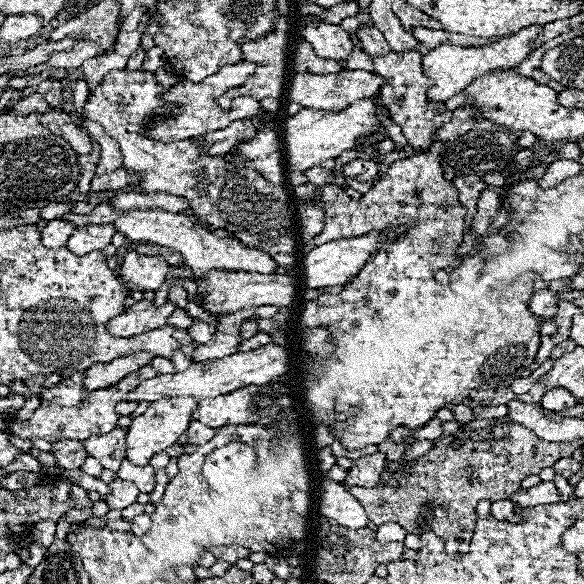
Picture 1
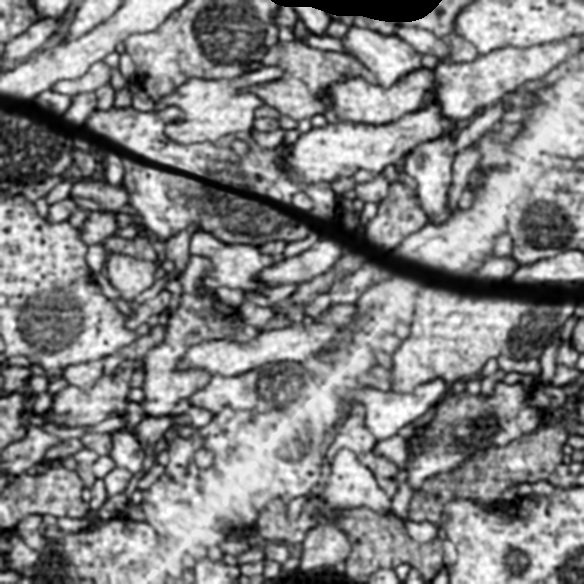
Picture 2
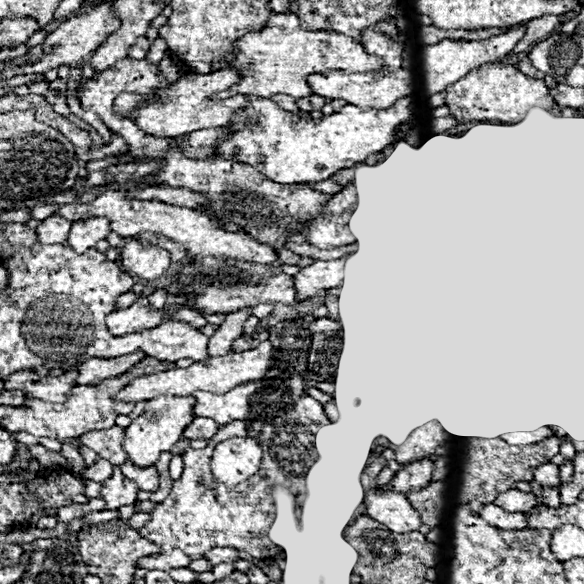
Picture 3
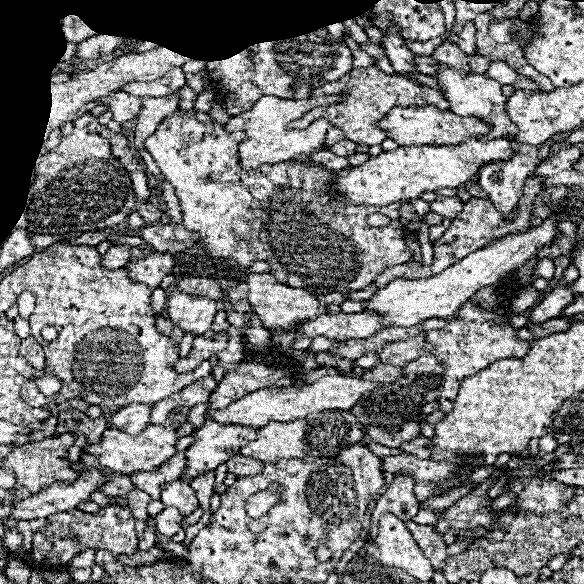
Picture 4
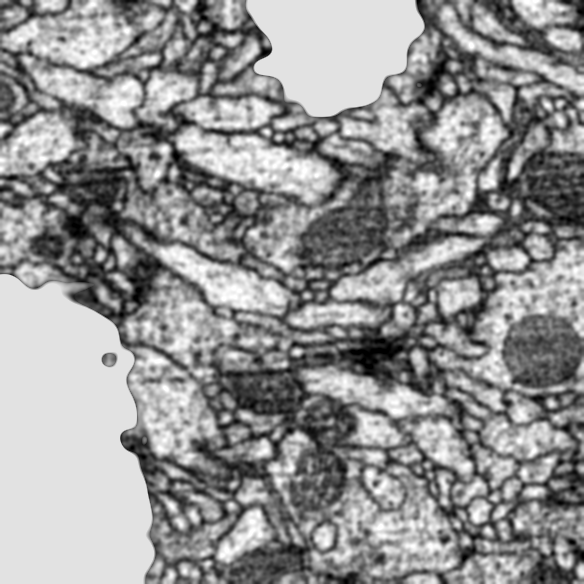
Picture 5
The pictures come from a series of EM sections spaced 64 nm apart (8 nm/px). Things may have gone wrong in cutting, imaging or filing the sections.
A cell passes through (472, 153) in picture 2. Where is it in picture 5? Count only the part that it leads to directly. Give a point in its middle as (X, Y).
(167, 213)

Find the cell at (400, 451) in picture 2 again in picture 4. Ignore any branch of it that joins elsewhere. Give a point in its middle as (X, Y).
(425, 516)

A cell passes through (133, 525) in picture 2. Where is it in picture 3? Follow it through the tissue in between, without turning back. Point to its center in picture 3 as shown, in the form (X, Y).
(110, 551)

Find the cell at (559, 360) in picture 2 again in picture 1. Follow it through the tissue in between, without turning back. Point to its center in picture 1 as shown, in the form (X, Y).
(557, 401)

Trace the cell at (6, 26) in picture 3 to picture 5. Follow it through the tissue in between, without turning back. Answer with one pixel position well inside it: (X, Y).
(569, 41)

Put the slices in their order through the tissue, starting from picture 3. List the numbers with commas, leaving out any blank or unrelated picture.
3, 1, 5, 4, 2

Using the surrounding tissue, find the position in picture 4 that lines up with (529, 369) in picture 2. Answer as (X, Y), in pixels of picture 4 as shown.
(573, 447)

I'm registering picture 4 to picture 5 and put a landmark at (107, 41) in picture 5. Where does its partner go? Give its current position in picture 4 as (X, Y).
(546, 57)

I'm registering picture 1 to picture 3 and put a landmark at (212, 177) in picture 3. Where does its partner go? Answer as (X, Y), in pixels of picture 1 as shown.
(211, 181)

